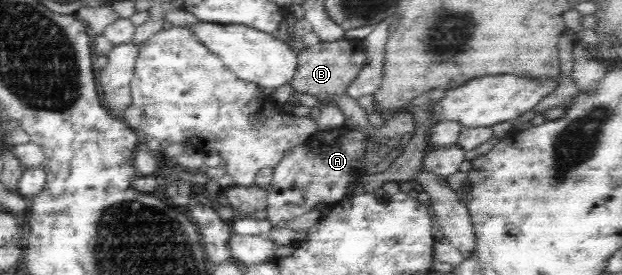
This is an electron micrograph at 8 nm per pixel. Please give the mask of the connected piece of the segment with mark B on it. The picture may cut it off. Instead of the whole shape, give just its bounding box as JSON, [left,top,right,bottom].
[291,37,369,99]

